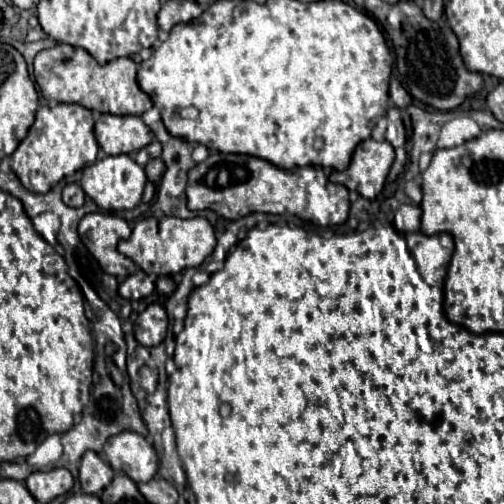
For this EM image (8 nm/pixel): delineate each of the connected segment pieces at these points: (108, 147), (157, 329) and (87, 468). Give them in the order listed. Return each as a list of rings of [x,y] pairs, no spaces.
[[[101,114],[95,122],[95,138],[105,154],[135,154],[153,140],[153,132],[139,116]]]
[[[151,304],[137,318],[137,326],[135,326],[137,342],[141,342],[141,346],[157,346],[167,334],[167,324],[169,318],[165,310],[157,304]]]
[[[85,452],[81,458],[81,468],[79,468],[79,482],[85,494],[101,494],[105,486],[109,486],[113,478],[113,468],[97,454],[97,452]]]

